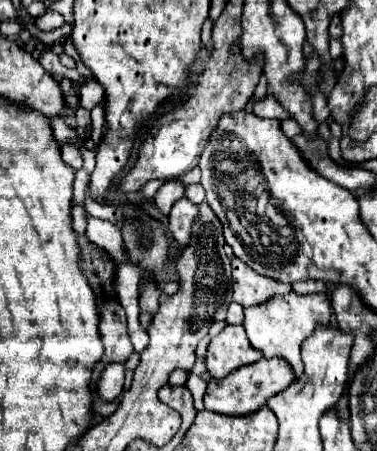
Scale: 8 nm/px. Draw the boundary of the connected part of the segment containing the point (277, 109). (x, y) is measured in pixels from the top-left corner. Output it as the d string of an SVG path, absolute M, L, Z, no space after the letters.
M266 96L258 102L254 102L254 110L252 110L258 118L278 118L278 120L284 120L284 118L290 118L290 114L272 98L272 96Z

